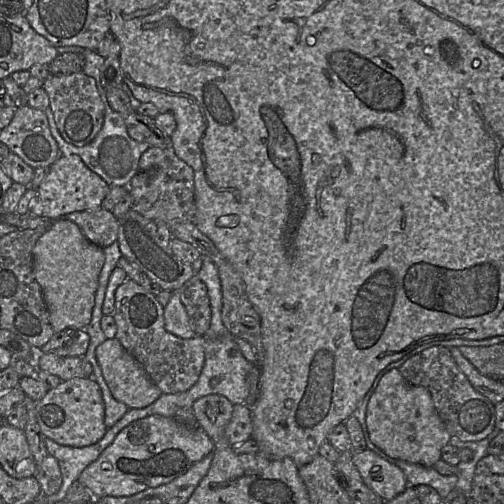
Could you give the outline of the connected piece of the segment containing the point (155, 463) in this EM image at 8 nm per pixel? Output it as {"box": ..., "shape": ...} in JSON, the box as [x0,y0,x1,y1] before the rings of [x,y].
{"box":[79,415,213,499],"shape":[[[151,415],[147,416],[141,419],[138,419],[129,425],[127,425],[125,428],[123,428],[115,437],[114,441],[102,452],[102,454],[99,456],[99,458],[91,463],[80,475],[79,481],[82,483],[85,487],[87,487],[95,499],[102,498],[104,496],[113,496],[113,497],[127,497],[132,496],[137,493],[140,493],[144,490],[147,490],[149,488],[155,488],[167,483],[170,483],[171,481],[181,477],[184,475],[187,470],[196,462],[203,459],[206,455],[211,453],[213,451],[213,441],[211,438],[207,435],[207,433],[200,427],[189,427],[184,425],[183,423],[179,422],[177,419],[173,417],[165,417],[161,415]]]}

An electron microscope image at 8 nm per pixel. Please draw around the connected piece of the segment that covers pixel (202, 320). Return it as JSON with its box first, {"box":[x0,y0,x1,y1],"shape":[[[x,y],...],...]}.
{"box":[170,274,211,336],"shape":[[[195,274],[179,289],[170,292],[179,295],[195,334],[204,336],[211,323],[210,300],[204,282]]]}

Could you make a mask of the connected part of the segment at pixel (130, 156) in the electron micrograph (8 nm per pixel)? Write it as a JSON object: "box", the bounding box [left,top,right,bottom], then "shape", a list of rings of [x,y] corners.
{"box":[44,46,151,187],"shape":[[[65,46],[65,47],[56,47],[58,52],[74,52],[78,54],[82,54],[85,58],[85,66],[82,72],[90,77],[93,77],[96,82],[97,89],[99,91],[101,100],[105,106],[104,113],[104,122],[101,130],[97,134],[97,136],[87,145],[85,146],[75,146],[68,142],[66,142],[61,136],[55,120],[54,115],[51,108],[48,106],[44,111],[47,116],[49,128],[53,138],[55,139],[59,150],[62,155],[70,155],[75,154],[78,155],[82,161],[86,164],[86,166],[99,175],[110,187],[125,187],[128,186],[131,179],[137,172],[138,164],[141,155],[151,147],[147,143],[137,142],[132,139],[125,125],[125,121],[123,117],[112,107],[109,105],[105,89],[102,86],[101,76],[102,76],[102,66],[104,64],[104,57],[100,56],[96,51],[92,51],[86,48],[82,48],[79,46]]]}

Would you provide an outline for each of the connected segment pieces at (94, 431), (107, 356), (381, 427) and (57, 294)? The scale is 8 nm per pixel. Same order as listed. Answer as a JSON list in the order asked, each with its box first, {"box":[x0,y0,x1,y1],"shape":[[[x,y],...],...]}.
[{"box":[36,377,108,447],"shape":[[[86,377],[73,378],[48,390],[47,394],[36,402],[37,421],[43,435],[58,444],[71,447],[90,446],[100,441],[108,428],[105,425],[105,407],[100,386],[95,380]]]},{"box":[96,339,163,408],"shape":[[[106,339],[96,349],[96,358],[103,377],[112,393],[130,408],[145,408],[154,403],[163,392],[152,382],[142,365],[122,346],[119,340]]]},{"box":[366,369,451,467],"shape":[[[398,369],[386,372],[371,395],[366,410],[366,425],[372,443],[389,457],[426,467],[441,458],[441,450],[451,439],[445,424],[439,417],[429,390],[408,383]]]},{"box":[32,219,105,333],"shape":[[[57,219],[37,240],[32,255],[33,273],[41,287],[55,333],[68,327],[85,328],[91,321],[98,280],[105,262],[103,249],[87,240],[74,222]]]}]

